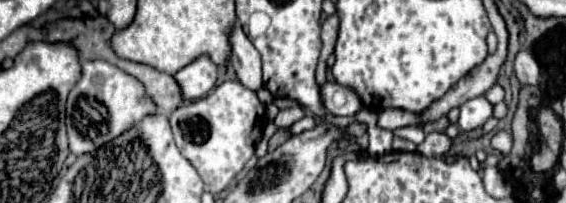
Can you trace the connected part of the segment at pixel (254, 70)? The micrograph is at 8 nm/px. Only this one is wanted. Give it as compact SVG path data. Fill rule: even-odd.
M240 25L234 27L234 31L232 31L232 35L230 35L230 43L232 43L230 65L234 67L240 83L246 85L246 87L252 89L252 91L258 91L260 87L264 87L260 53L258 53L258 49L252 45L250 37L240 29Z

